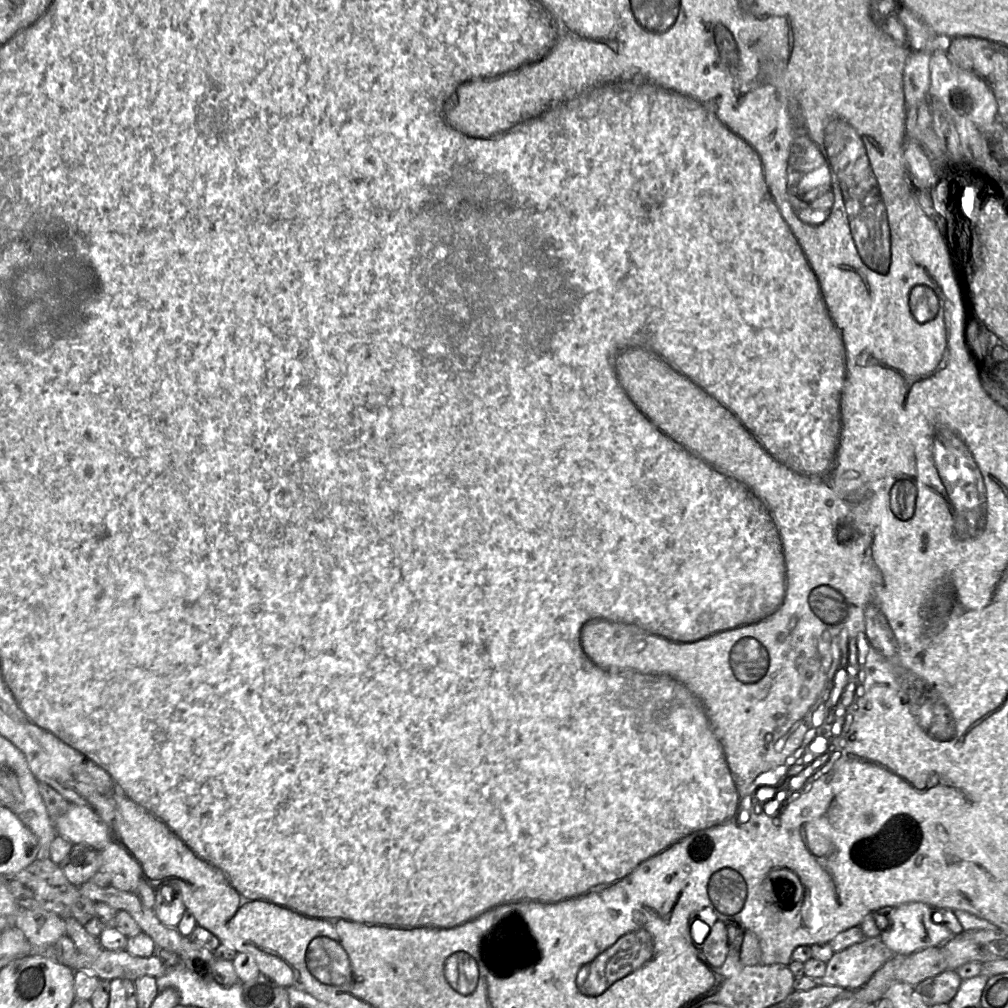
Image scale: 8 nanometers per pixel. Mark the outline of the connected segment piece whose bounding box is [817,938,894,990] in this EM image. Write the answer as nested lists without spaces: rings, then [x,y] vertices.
[[[864,938],[842,951],[834,952],[826,963],[824,976],[817,981],[819,984],[858,990],[893,955],[879,938]]]

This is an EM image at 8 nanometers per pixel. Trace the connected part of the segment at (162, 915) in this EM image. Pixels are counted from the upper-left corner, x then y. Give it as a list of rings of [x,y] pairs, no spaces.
[[[161,885],[155,889],[153,911],[159,921],[170,928],[176,928],[186,910],[181,892],[171,885]]]

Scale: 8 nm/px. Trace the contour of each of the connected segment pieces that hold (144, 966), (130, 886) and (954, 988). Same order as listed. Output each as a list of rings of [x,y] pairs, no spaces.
[[[103,949],[97,957],[90,957],[77,951],[74,963],[69,967],[74,971],[89,971],[99,979],[107,981],[115,978],[135,981],[142,976],[157,978],[168,970],[156,955],[138,957],[129,954],[125,949],[119,951]]]
[[[115,840],[98,851],[101,857],[100,871],[110,876],[111,886],[126,892],[136,892],[143,877],[139,862]]]
[[[945,970],[921,981],[914,990],[928,1007],[948,1004],[956,995],[961,981],[956,970]]]

